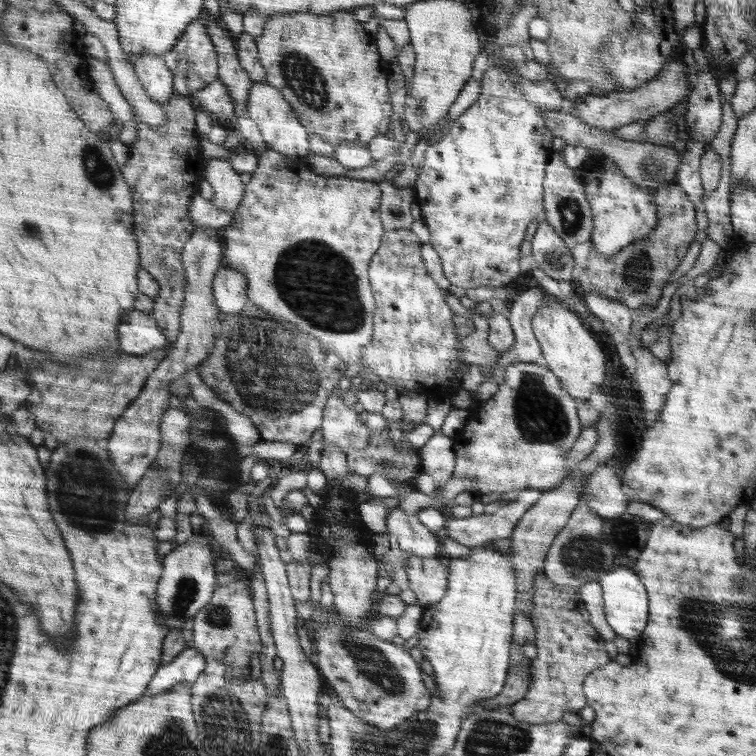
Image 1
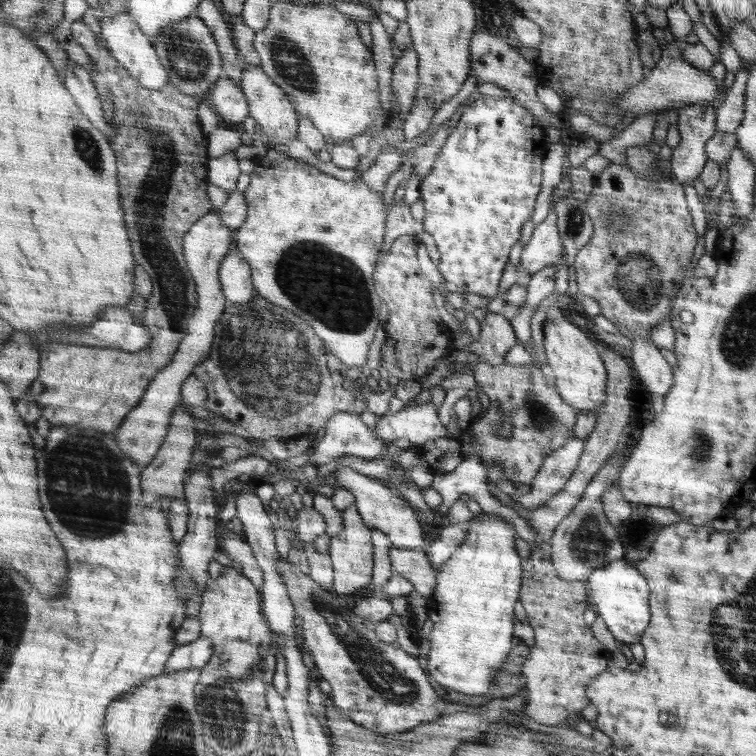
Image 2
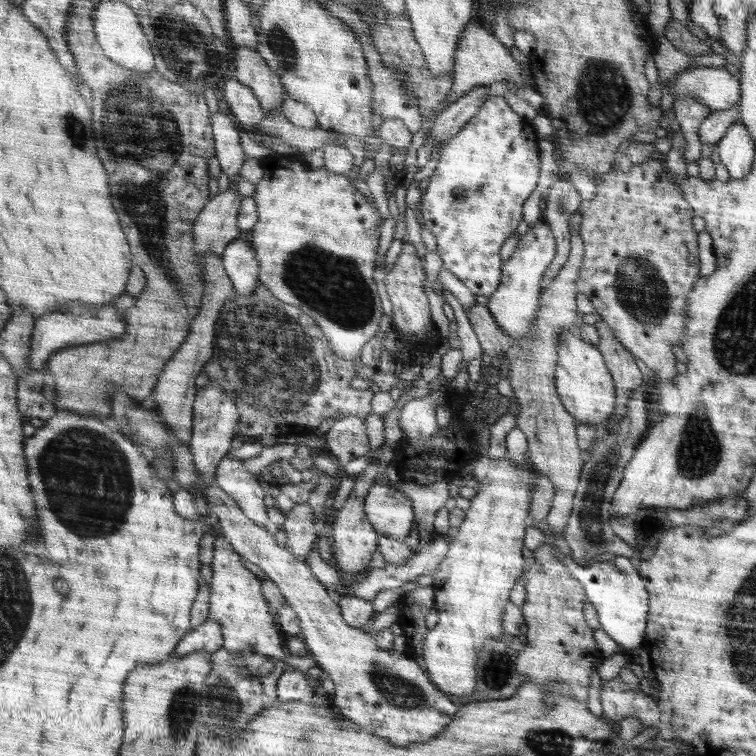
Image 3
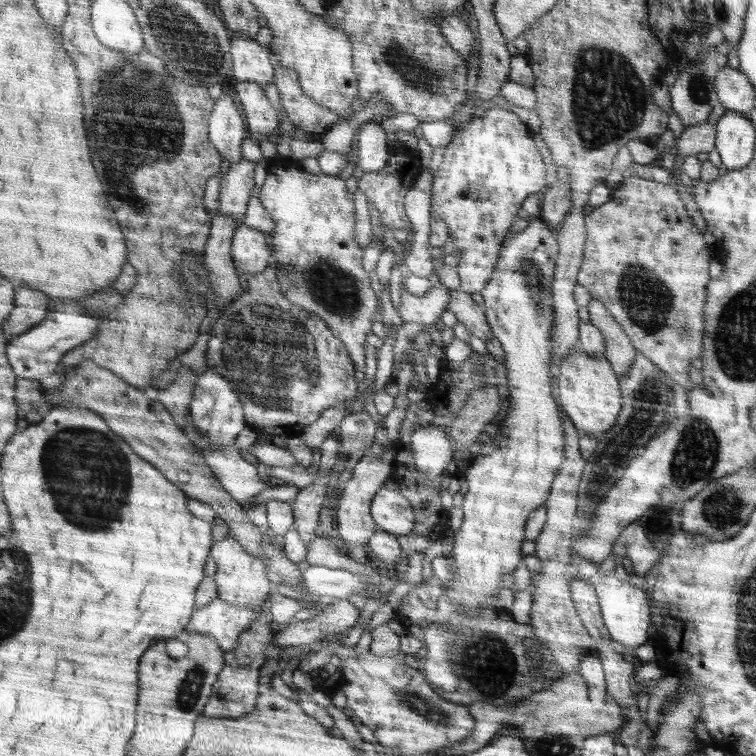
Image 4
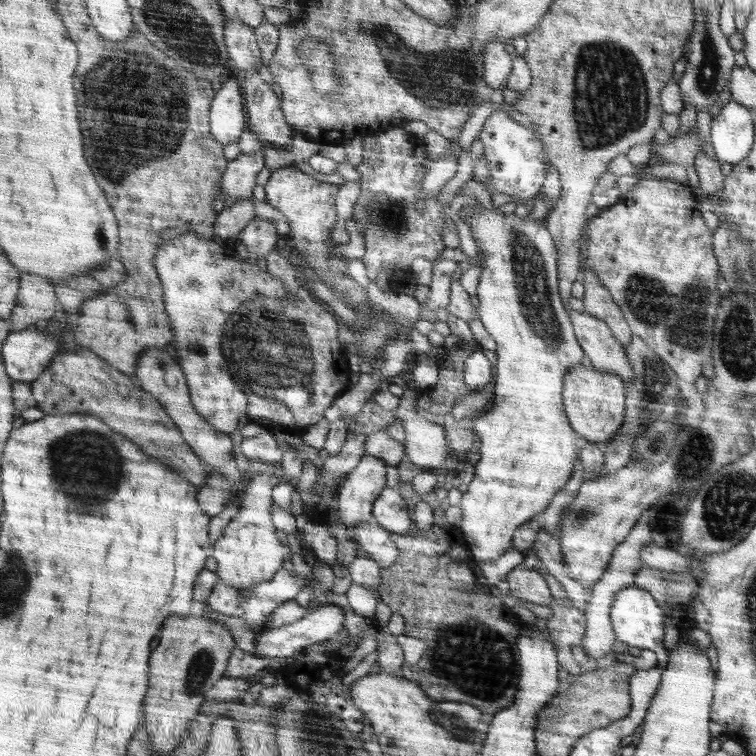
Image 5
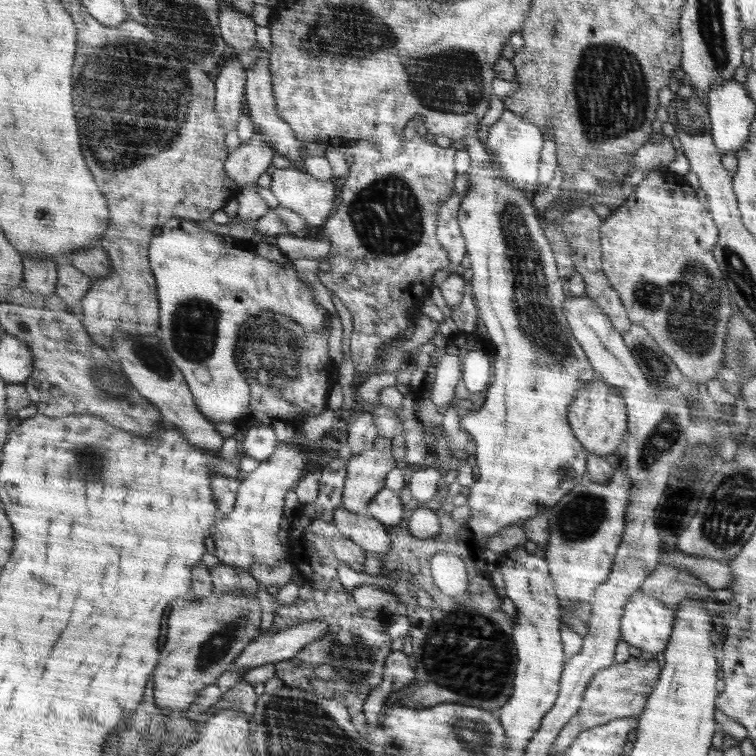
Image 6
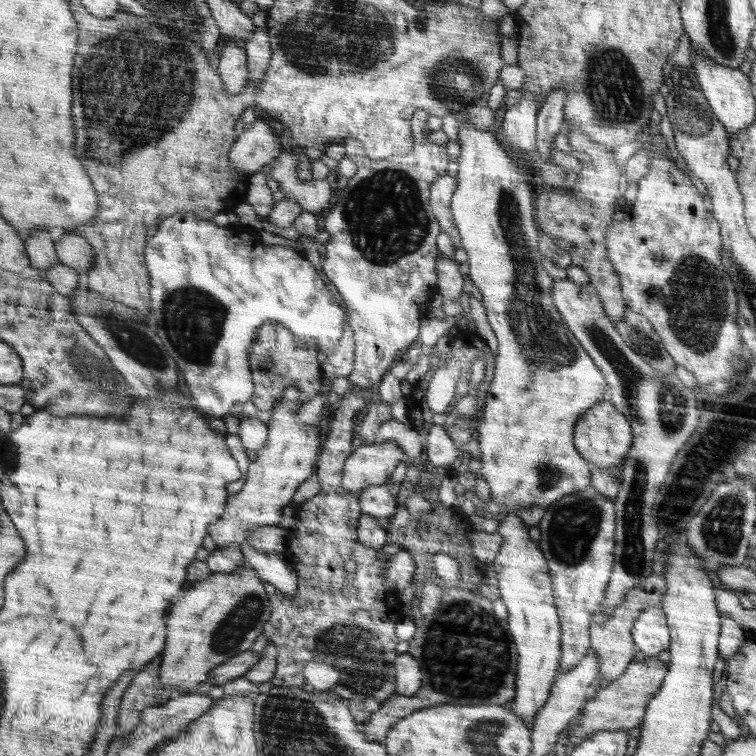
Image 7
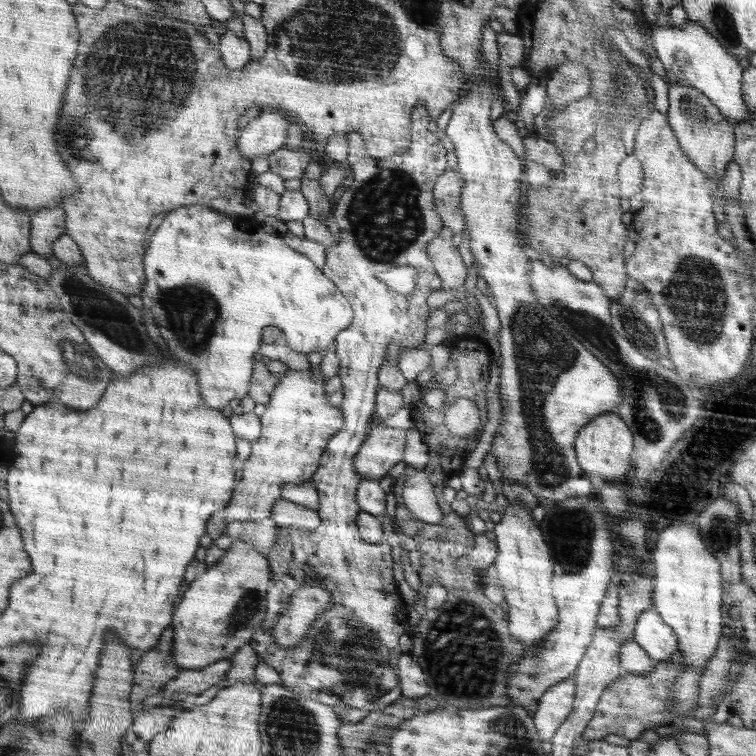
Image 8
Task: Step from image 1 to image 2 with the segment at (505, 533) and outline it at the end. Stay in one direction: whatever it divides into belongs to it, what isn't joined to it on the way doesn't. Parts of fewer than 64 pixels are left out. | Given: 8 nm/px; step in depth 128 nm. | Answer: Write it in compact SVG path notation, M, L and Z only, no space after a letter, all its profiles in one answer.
M473 517L469 522L454 522L441 525L441 529L435 532L432 544L424 548L426 559L436 571L436 575L442 566L451 558L454 550L466 540L466 534L470 530L470 523L475 519Z

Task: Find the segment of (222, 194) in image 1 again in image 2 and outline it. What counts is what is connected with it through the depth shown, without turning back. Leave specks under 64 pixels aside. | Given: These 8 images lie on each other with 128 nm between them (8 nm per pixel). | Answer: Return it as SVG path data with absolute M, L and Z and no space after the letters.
M230 150L220 157L212 159L209 162L208 180L227 194L236 192L238 176L241 173L239 161L235 152Z

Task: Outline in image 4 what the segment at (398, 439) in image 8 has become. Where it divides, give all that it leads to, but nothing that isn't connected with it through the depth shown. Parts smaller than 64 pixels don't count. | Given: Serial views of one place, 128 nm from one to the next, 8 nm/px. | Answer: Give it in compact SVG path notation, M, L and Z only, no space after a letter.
M389 446L383 452L374 452L363 456L355 466L351 466L352 477L340 488L340 494L334 505L336 522L338 523L336 538L340 543L347 546L363 546L366 548L372 534L379 530L371 514L371 502L384 485L391 484L394 455L393 446Z

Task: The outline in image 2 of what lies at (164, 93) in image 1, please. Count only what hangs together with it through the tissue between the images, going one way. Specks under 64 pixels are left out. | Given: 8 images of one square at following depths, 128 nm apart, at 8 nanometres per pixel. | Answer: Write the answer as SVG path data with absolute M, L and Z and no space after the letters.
M124 10L115 15L104 15L100 21L100 36L111 56L127 70L140 86L150 90L158 90L170 82L167 70L160 63L154 43L141 31L135 18L128 11Z

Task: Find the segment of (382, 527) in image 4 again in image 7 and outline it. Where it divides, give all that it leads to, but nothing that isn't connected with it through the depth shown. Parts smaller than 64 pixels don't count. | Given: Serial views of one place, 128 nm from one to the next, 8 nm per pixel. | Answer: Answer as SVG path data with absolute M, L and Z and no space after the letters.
M372 485L358 494L359 506L364 515L390 518L398 508L398 500L386 485Z

